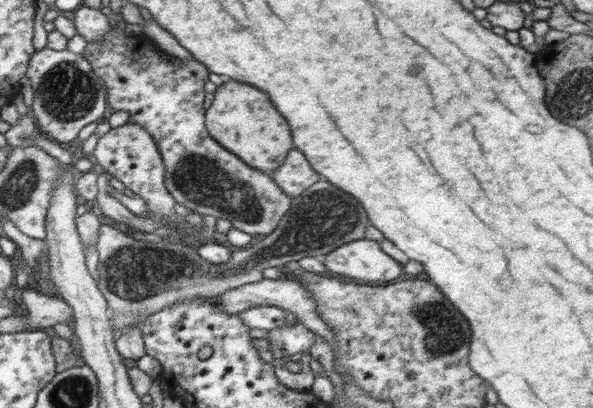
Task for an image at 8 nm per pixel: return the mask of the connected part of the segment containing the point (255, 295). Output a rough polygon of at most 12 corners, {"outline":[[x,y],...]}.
{"outline":[[253,279],[211,298],[221,312],[254,306],[289,310],[309,331],[334,344],[333,329],[298,281]]}

